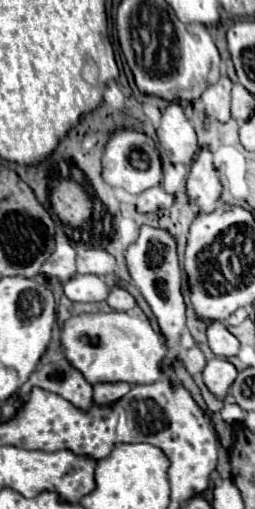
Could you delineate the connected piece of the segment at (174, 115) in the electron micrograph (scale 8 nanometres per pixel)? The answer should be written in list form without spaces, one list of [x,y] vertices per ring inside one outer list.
[[[168,103],[162,113],[162,121],[156,129],[156,135],[172,163],[192,163],[194,153],[198,151],[196,131],[184,115],[180,103]]]

